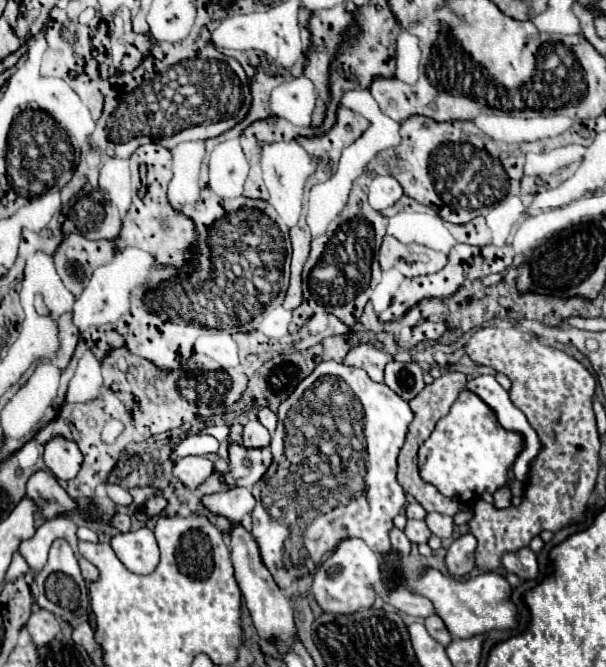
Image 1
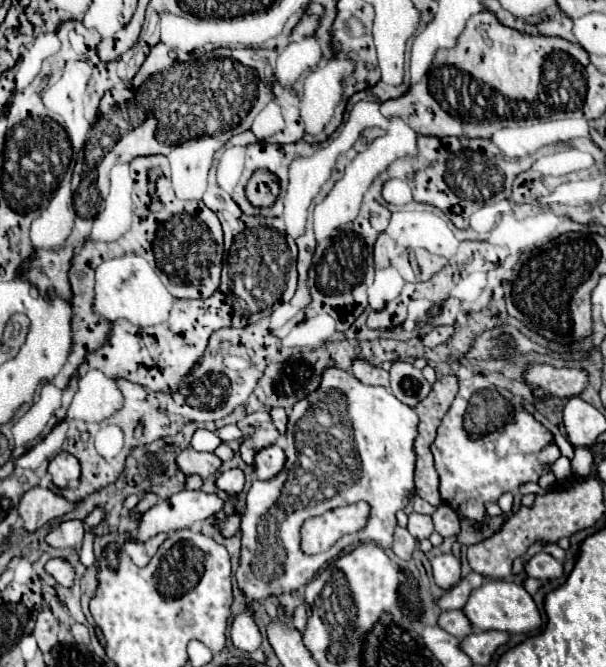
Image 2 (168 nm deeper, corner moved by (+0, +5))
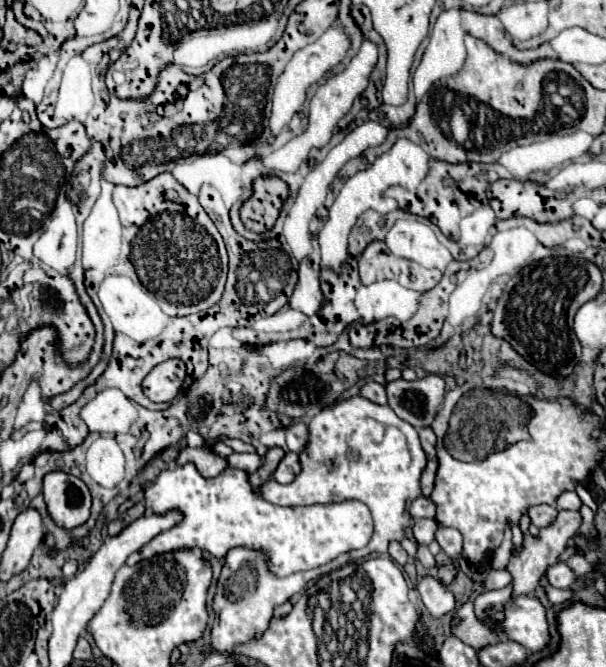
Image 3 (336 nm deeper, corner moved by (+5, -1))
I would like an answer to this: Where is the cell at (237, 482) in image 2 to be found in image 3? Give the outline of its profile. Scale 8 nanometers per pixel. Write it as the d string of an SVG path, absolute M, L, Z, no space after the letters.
M192 463L162 471L144 491L146 515L164 515L166 511L180 511L182 519L172 529L158 533L140 551L132 553L126 565L136 565L154 555L202 549L224 559L234 547L262 551L268 557L268 571L276 577L286 577L296 571L316 569L334 561L338 555L362 549L372 537L370 509L362 501L334 501L302 507L280 507L266 501L260 489L252 487L248 473L242 469L224 469L218 477L204 479Z

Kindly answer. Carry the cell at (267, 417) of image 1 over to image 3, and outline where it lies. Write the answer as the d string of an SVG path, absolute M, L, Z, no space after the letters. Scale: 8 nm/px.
M294 421L288 429L286 429L286 445L290 451L296 451L296 453L302 453L308 445L308 425L302 423L302 421Z

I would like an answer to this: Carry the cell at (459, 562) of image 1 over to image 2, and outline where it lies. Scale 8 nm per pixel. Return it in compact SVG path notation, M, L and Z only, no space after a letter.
M441 553L433 559L435 583L441 589L451 589L461 579L461 563L453 553Z

